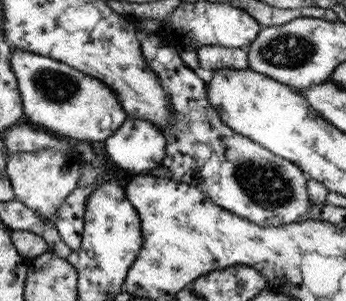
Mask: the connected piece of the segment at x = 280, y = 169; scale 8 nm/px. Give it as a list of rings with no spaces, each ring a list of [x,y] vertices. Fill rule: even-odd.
[[[150,32],[139,38],[139,44],[144,61],[158,77],[176,113],[170,128],[164,131],[166,153],[161,164],[170,172],[168,179],[204,191],[221,209],[260,227],[307,220],[310,201],[303,171],[226,126],[206,98],[206,80],[202,73],[190,70],[176,49],[162,40],[164,35]]]

